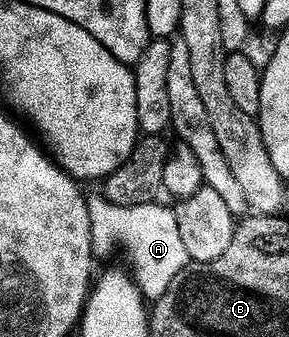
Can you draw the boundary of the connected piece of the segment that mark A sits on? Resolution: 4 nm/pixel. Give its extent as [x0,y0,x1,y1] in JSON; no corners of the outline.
[87,190,190,302]

